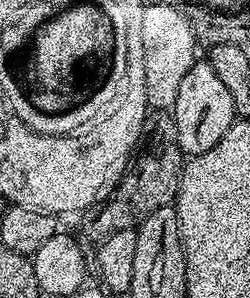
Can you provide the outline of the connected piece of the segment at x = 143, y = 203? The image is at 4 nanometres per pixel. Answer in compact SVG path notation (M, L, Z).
M168 110L149 111L127 172L121 176L116 189L99 205L98 210L89 211L83 217L85 220L80 224L84 231L83 239L99 242L110 238L110 234L118 234L118 230L137 229L147 216L154 214L154 210L169 207L178 194L181 167L182 153L178 146L175 115Z

